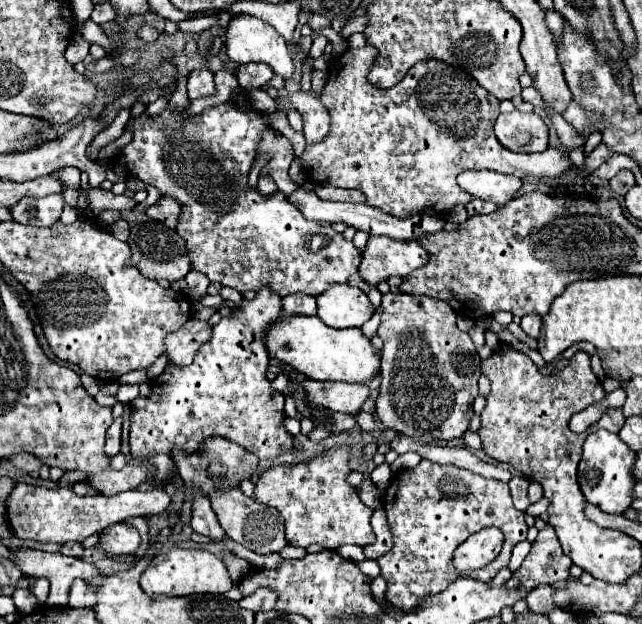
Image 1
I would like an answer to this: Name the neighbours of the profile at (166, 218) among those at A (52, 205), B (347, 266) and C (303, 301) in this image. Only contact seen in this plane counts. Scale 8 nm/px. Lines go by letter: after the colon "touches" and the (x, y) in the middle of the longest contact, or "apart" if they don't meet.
A: apart
B: touches (180, 207)
C: apart

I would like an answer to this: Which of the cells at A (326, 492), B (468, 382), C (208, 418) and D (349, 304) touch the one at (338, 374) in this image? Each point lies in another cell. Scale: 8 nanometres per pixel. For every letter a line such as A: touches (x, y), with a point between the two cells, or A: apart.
A: apart
B: touches (380, 361)
C: touches (266, 335)
D: touches (335, 327)

